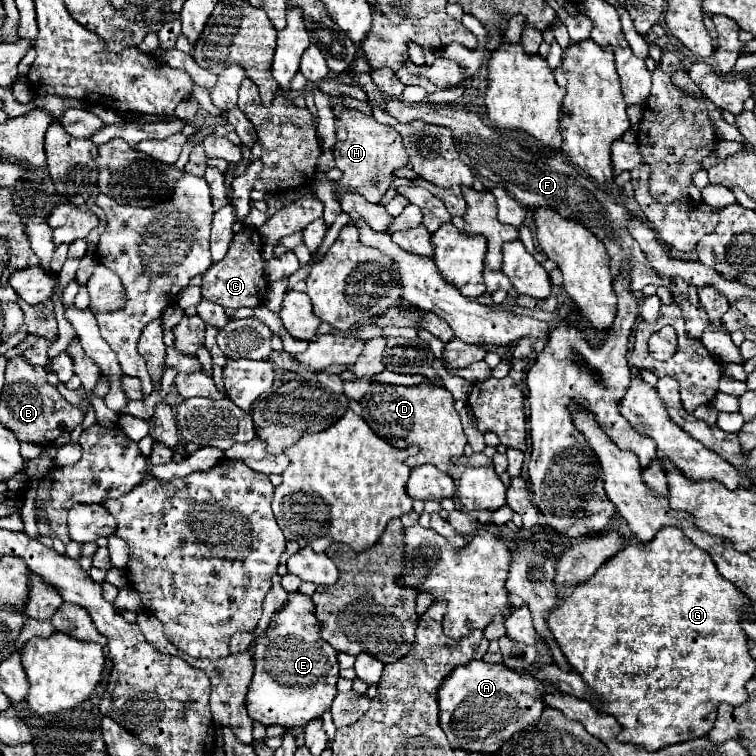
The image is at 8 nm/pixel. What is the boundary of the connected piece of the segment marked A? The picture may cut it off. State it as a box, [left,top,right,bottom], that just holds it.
[438,659,554,753]

